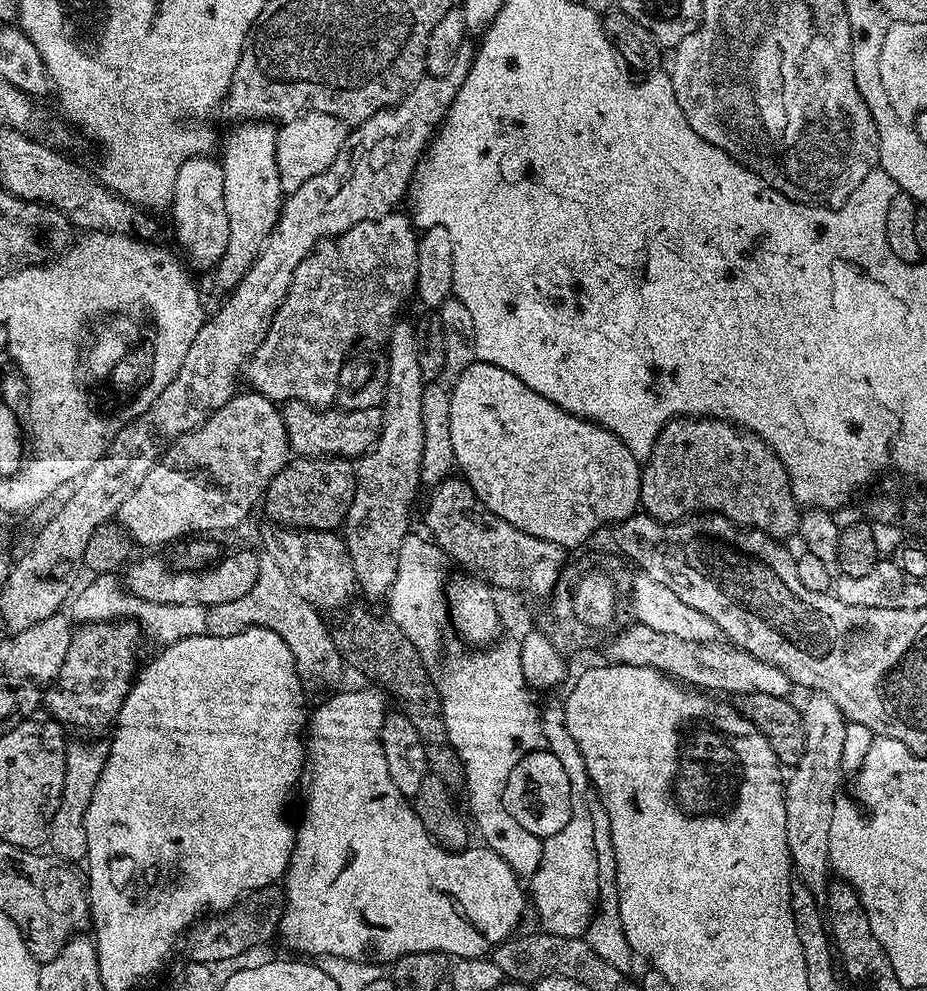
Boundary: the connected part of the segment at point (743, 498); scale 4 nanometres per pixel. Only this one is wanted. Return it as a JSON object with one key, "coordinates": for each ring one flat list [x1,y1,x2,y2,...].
{"coordinates":[[677,416,665,424,654,442,647,460,643,461,640,469,640,508,647,515,652,516,655,520,660,520,664,524,677,524,679,520,687,520,689,516,697,514,725,516,734,524,756,528,758,531,765,532,766,535,773,536,781,542,787,541,787,536,795,537,797,535,802,515,801,505,796,503,786,470,769,444,761,436,755,436,753,432,748,431,747,428,731,424,728,420,714,420,711,416]]}

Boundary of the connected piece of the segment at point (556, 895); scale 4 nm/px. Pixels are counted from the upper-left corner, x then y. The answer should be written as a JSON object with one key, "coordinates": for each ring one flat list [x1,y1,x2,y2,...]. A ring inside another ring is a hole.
{"coordinates":[[559,703,552,704,542,712,544,725,544,744,547,751,562,762,562,770,570,778,572,787,572,817,570,822,558,834,544,840,542,862,530,878,530,900,536,903,536,912,540,915,539,927,555,936,583,937,587,933,592,917,596,915,596,905,600,903,598,890,598,853,594,850,594,826,590,822,590,810,584,800,590,787,586,762,566,730,564,709]]}

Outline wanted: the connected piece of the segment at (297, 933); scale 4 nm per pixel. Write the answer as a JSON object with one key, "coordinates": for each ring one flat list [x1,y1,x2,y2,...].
{"coordinates":[[360,688,360,689,358,689,358,690,357,690,357,692,340,692,340,693,339,693,339,692,340,692,340,691,337,691,337,692,336,692,336,693,335,693,335,694,332,694,332,695,336,695,336,694,337,694,337,696,332,696,332,697,330,697,330,698,329,698,329,700,324,700,324,701,322,701,322,702,321,702,321,704,320,704,320,705,318,705,318,706,317,706,317,708,316,708,316,709,314,709,314,710,313,710,313,712,312,712,312,709,311,709,311,712,310,712,310,719,309,719,309,720,308,720,308,721,307,721,307,724,306,724,306,728,307,728,307,732,306,732,306,764,307,764,307,767,308,767,308,768,309,768,309,769,310,769,310,776,311,776,311,772,312,772,312,781,310,781,310,782,309,782,309,784,308,784,308,801,306,801,306,802,305,802,305,804,304,804,304,817,302,817,302,818,301,818,301,820,298,820,298,827,297,827,297,829,296,829,296,845,295,845,295,846,294,846,294,850,293,850,293,851,292,851,292,857,291,857,291,858,290,858,290,862,289,862,289,863,288,863,288,871,287,871,287,872,285,872,285,874,284,874,284,879,283,879,283,881,282,881,282,887,283,887,283,889,284,889,284,891,285,891,285,893,286,893,286,903,285,903,285,905,284,905,284,913,283,913,283,914,282,914,282,918,281,918,281,919,280,919,280,930,279,930,279,933,278,933,278,936,279,936,279,939,281,939,281,938,282,938,282,939,284,939,284,944,285,944,285,946,286,946,286,947,288,947,288,948,293,948,293,950,294,950,294,951,296,951,296,952,293,952,293,953,296,953,296,954,299,954,299,955,300,955,300,956,301,956,301,957,304,957,304,958,319,958,319,957,322,957,322,956,337,956,337,957,338,957,338,958,354,958,354,959,355,959,355,960,365,960,365,961,366,961,366,962,370,962,370,963,371,963,371,964,383,964,383,965,385,965,385,966,388,966,388,965,391,965,391,964,392,964,392,963,393,963,393,962,394,962,394,961,396,961,396,960,397,960,397,959,398,959,398,957,400,957,400,956,405,956,405,955,406,955,406,954,422,954,422,953,423,953,423,952,442,952,442,953,444,953,444,955,445,955,445,957,448,957,448,958,459,958,459,959,462,959,462,960,469,960,469,959,470,959,470,958,474,958,474,957,475,957,475,956,482,956,482,957,487,957,487,956,488,956,488,955,489,955,489,953,491,953,491,951,492,951,492,949,493,949,493,948,496,948,496,947,498,947,498,946,499,946,499,944,500,944,500,943,502,943,502,942,503,942,503,940,507,940,507,939,509,939,509,937,511,937,511,936,512,936,512,935,513,935,513,933,515,933,515,932,516,932,516,931,517,931,517,929,519,929,519,928,516,928,516,927,518,927,518,926,519,926,519,924,520,924,520,919,522,919,522,918,523,918,523,916,524,916,524,900,525,900,525,904,526,904,526,888,525,888,525,885,524,885,524,888,523,888,523,886,522,886,522,885,520,885,520,884,523,884,523,883,522,883,522,880,521,880,521,877,519,877,519,876,517,876,517,874,516,874,516,872,515,872,515,871,514,871,514,870,513,870,513,868,511,868,511,867,510,867,510,865,508,865,508,864,507,864,507,863,506,863,506,862,505,862,505,860,503,860,503,859,502,859,502,858,498,858,498,854,494,854,494,850,490,850,490,849,489,849,489,848,488,848,488,847,487,847,487,846,479,846,479,847,480,847,480,848,475,848,475,846,469,846,469,847,467,847,467,848,465,848,465,849,464,849,464,851,463,851,463,852,448,852,448,851,447,851,447,850,446,850,446,849,444,849,444,848,439,848,439,846,438,846,438,845,436,845,436,843,434,843,434,841,432,841,432,839,430,839,430,837,429,837,429,836,428,836,428,831,427,831,427,830,425,830,425,828,424,828,424,827,423,827,423,826,422,826,422,822,421,822,421,821,420,821,420,819,419,819,419,818,418,818,418,814,417,814,417,813,416,813,416,812,415,812,415,810,413,810,413,808,412,808,412,805,411,805,411,803,409,803,409,801,408,801,408,800,407,800,407,799,406,799,406,798,405,798,405,796,403,796,403,795,402,795,402,794,401,794,401,792,400,792,400,791,399,791,399,790,398,790,398,786,394,786,394,782,393,782,393,780,391,780,391,778,390,778,390,770,386,770,386,754,385,754,385,753,384,753,384,751,383,751,383,750,382,750,382,742,381,742,381,741,380,741,380,731,381,731,381,730,382,730,382,722,383,722,383,721,384,721,384,717,385,717,385,715,386,715,386,709,384,709,384,696,385,696,385,693,384,693,384,692,383,692,383,691,380,691,380,692,381,692,381,693,380,693,380,692,371,692,371,690,370,690,370,689,368,689,368,688]]}

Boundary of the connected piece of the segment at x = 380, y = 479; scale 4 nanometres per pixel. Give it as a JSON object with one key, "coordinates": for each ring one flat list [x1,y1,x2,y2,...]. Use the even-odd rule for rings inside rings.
{"coordinates":[[403,318,397,319,387,333,388,348,388,381,382,411,384,421,376,445,359,457,355,465,356,489,354,502,350,502,350,510,346,514,342,525,342,535,346,546,350,550,350,562,354,562,356,583,361,593,365,592,370,599,376,600,387,597,393,580,396,579,398,554,405,536,409,535,408,511,412,508,412,499,416,491,422,488,420,467,422,466,422,446,424,445,424,427,422,426,422,394,426,381,422,378,420,365,420,341,417,329,412,329,412,324]]}

